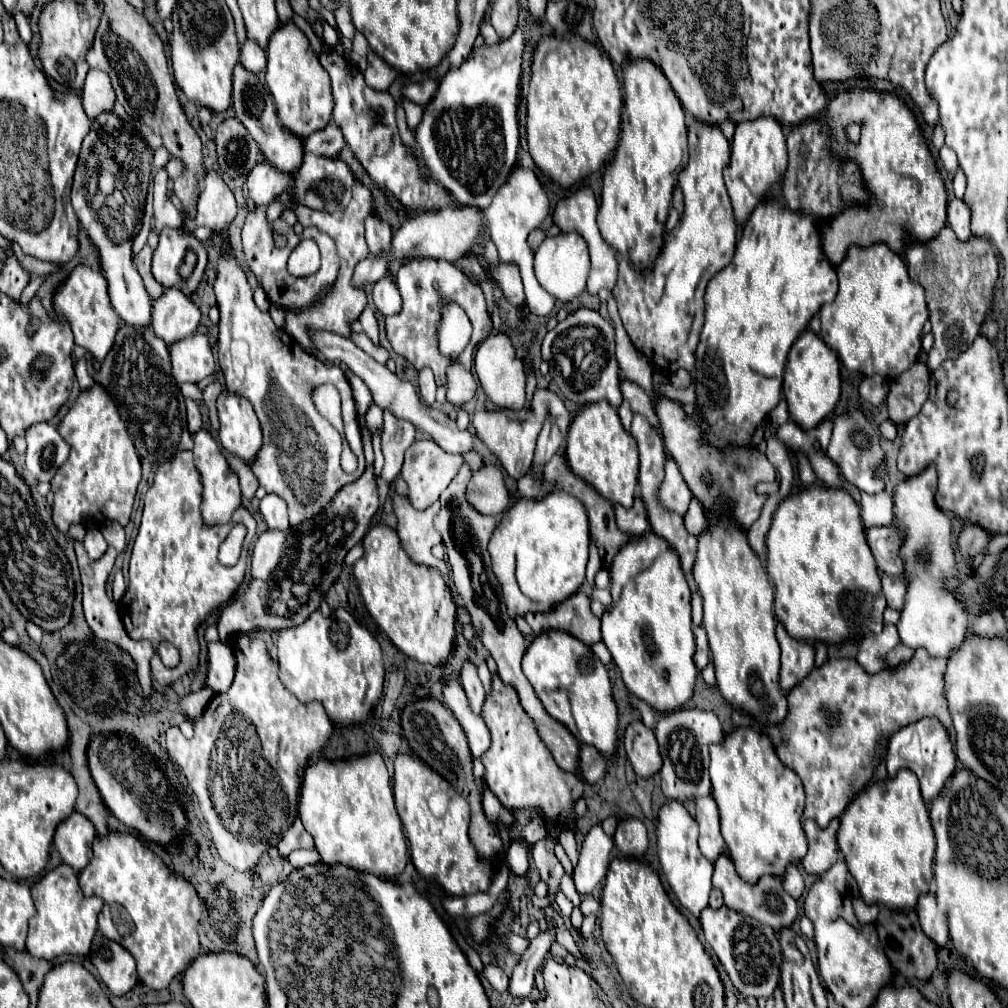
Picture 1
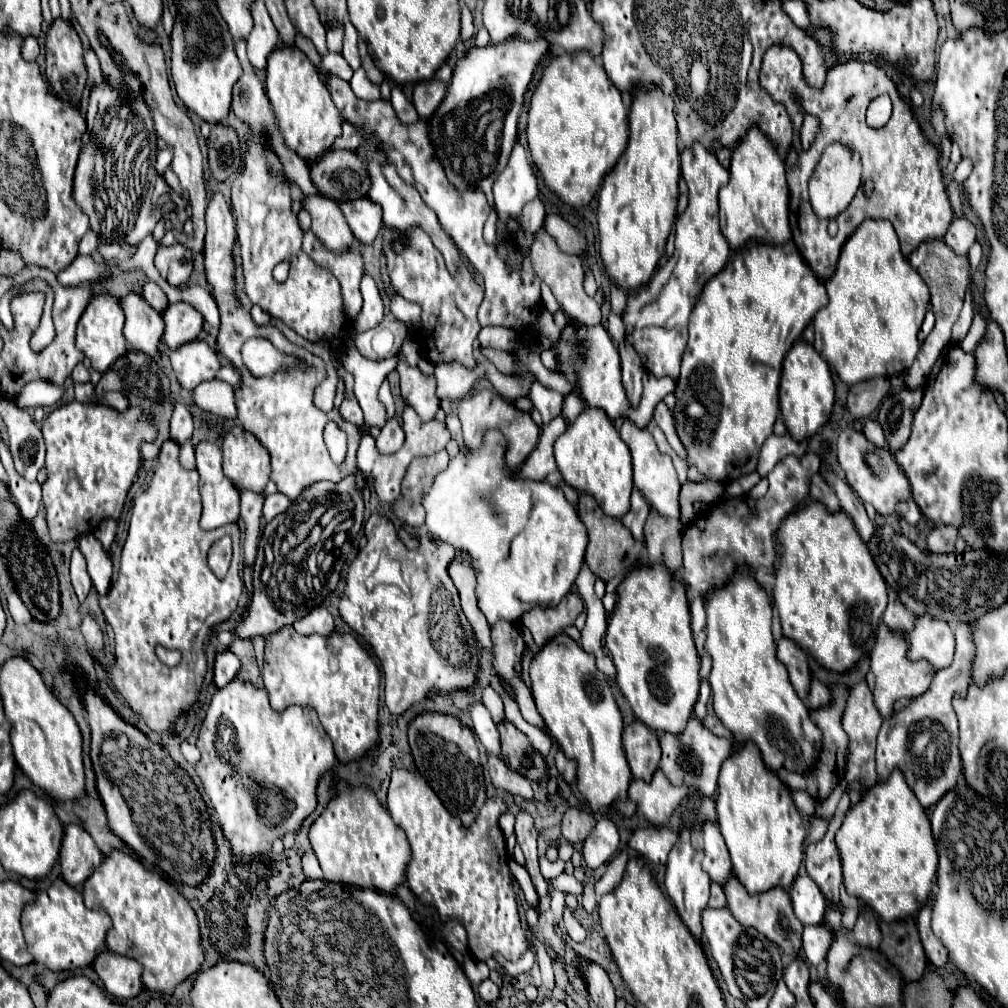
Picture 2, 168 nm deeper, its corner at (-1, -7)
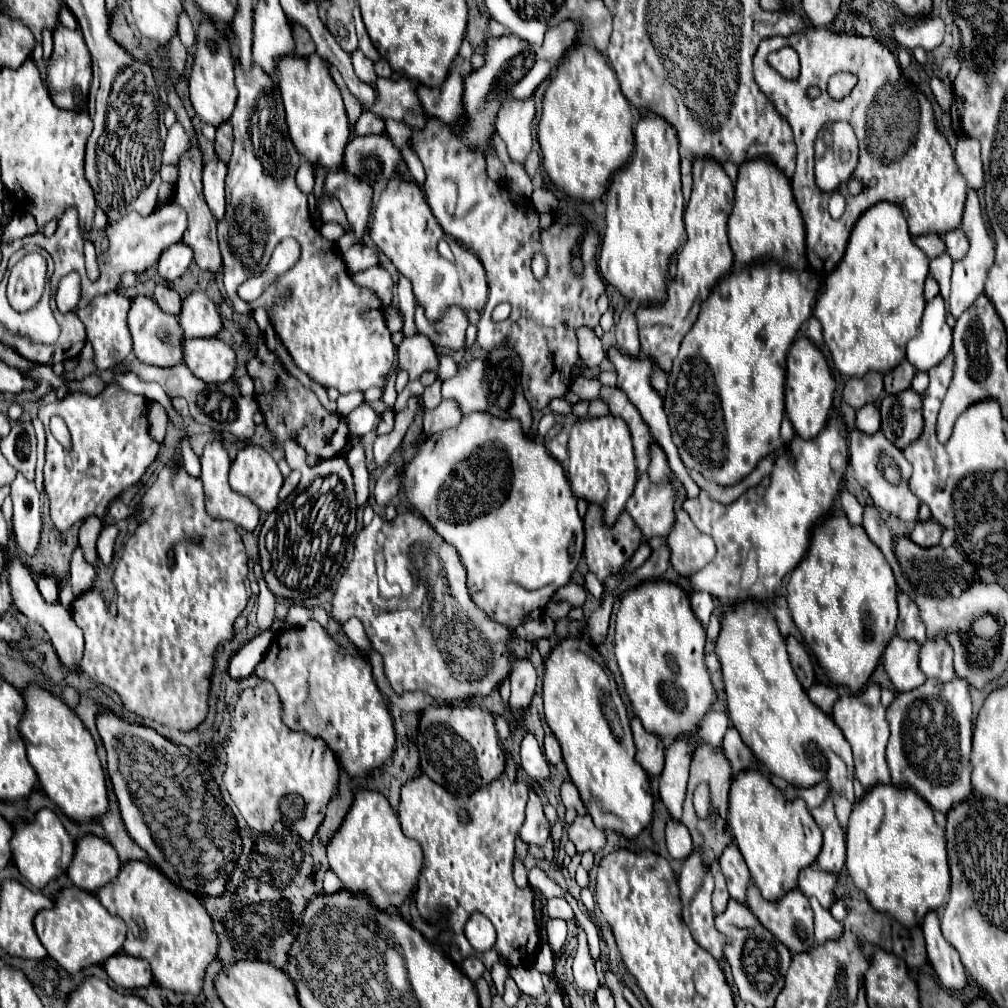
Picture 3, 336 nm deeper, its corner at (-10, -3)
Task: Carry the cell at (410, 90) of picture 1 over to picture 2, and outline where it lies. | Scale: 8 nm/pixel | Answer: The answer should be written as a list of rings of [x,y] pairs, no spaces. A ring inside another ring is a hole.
[[[429,79],[415,85],[413,105],[423,121],[427,121],[435,113],[435,109],[441,105],[441,101],[445,99],[445,89],[447,89],[445,83],[441,83],[439,79]]]

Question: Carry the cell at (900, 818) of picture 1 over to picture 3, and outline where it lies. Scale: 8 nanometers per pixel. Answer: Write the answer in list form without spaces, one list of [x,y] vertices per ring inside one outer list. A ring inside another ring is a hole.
[[[894,785],[872,787],[856,805],[846,829],[846,869],[854,887],[866,895],[876,911],[888,913],[904,927],[914,927],[928,911],[946,903],[950,889],[950,869],[944,829],[934,821],[934,813],[914,789],[894,789]]]

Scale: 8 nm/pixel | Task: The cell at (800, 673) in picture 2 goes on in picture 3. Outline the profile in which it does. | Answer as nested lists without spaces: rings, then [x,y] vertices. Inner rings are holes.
[[[786,637],[786,649],[788,649],[788,655],[790,655],[790,661],[792,661],[798,681],[802,683],[804,691],[808,691],[814,685],[814,669],[812,669],[810,655],[794,637]]]

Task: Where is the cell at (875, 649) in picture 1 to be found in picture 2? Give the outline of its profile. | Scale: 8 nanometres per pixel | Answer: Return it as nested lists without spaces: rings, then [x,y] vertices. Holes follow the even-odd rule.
[[[867,681],[857,683],[851,687],[849,705],[846,705],[842,719],[842,725],[849,735],[849,761],[847,761],[847,781],[859,779],[865,787],[873,787],[877,783],[875,765],[873,765],[873,753],[875,753],[875,739],[881,728],[882,719],[877,711],[871,689],[867,687]]]

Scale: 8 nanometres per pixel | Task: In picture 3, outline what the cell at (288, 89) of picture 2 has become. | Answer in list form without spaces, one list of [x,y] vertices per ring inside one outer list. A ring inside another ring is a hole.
[[[316,53],[306,57],[306,61],[296,55],[282,57],[282,61],[278,61],[278,87],[282,91],[290,139],[294,141],[298,153],[312,165],[324,169],[340,167],[346,143],[350,139],[350,125],[340,91],[330,77],[328,65]]]

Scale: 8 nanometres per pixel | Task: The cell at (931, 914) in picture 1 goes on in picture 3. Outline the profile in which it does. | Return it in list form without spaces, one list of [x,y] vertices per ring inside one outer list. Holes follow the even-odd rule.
[[[930,911],[924,917],[922,931],[924,931],[924,939],[926,939],[928,961],[934,967],[942,989],[960,993],[964,989],[964,985],[966,985],[964,965],[962,965],[962,961],[958,957],[958,951],[954,951],[954,947],[950,943],[946,943],[946,939],[942,937],[940,921],[938,921],[934,911]]]

